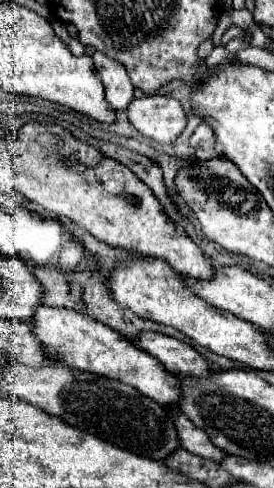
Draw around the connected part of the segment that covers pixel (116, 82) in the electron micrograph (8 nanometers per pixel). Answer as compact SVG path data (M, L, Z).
M95 52L91 58L105 86L105 100L109 102L109 106L113 110L127 110L129 102L133 100L133 84L129 82L125 68L101 52Z

